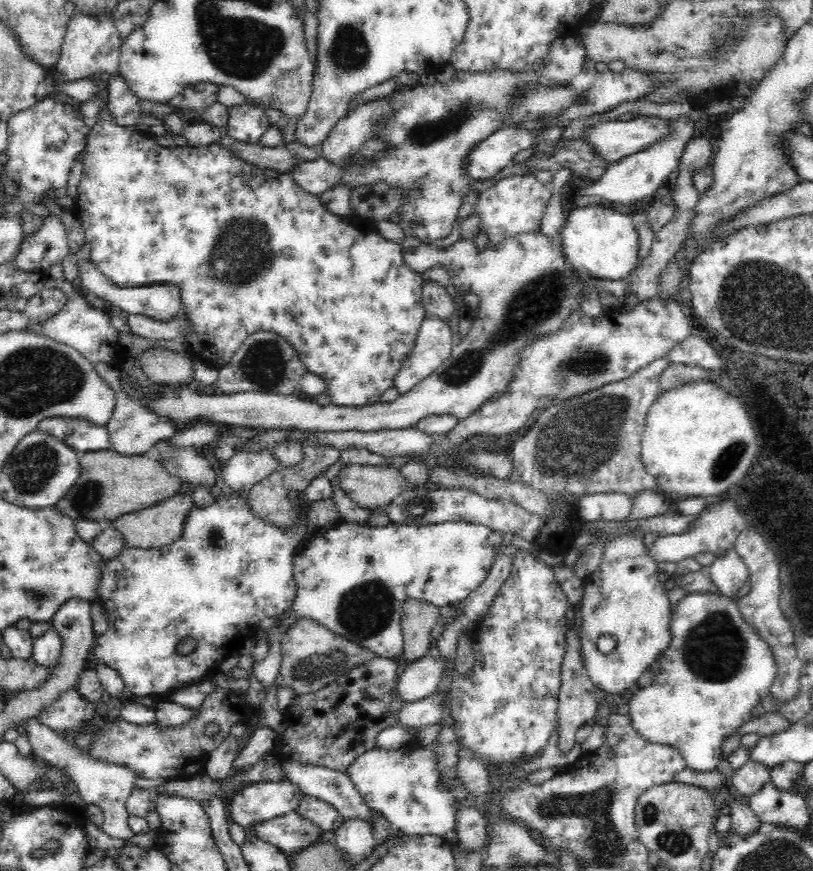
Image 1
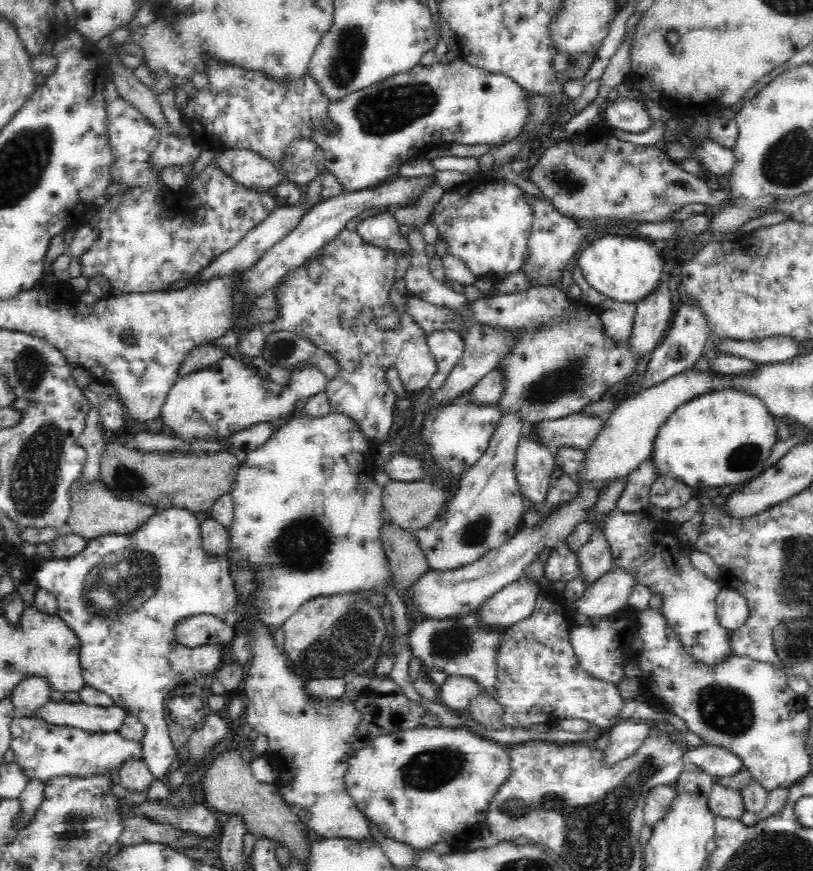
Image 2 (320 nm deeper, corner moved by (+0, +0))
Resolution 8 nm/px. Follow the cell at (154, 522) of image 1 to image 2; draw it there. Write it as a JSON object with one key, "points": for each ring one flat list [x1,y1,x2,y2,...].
{"points":[[99,478,93,482,77,479,70,486,69,496,71,512,66,528,86,541,110,533,130,534,156,513,156,509,150,505,114,497,114,493,107,491,107,487,103,486,103,482]]}

